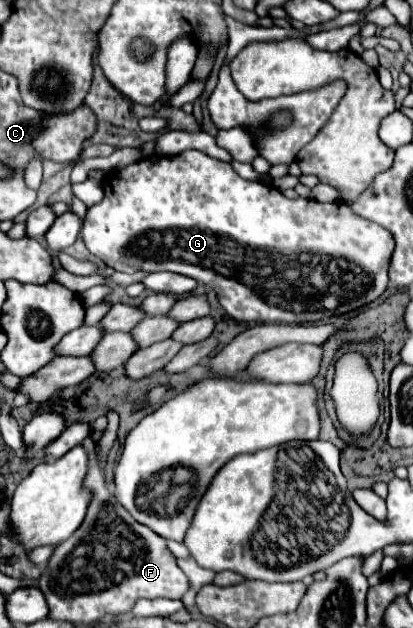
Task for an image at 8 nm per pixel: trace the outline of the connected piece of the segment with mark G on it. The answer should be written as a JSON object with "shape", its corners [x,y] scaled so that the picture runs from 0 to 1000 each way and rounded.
{"shape":[[[443,240],[433,247],[419,250],[400,250],[400,247],[366,247],[351,253],[337,253],[332,260],[308,263],[303,269],[254,279],[254,298],[249,307],[254,314],[211,333],[206,342],[206,355],[196,365],[196,377],[206,384],[206,393],[215,396],[215,403],[225,403],[230,409],[240,409],[259,425],[274,425],[278,432],[298,432],[298,435],[322,435],[322,432],[356,432],[356,435],[375,435],[375,432],[414,432],[414,435],[433,435],[433,438],[453,438],[482,451],[511,454],[525,467],[525,476],[535,482],[535,489],[550,495],[550,502],[559,502],[574,511],[613,511],[613,514],[763,514],[772,511],[772,505],[792,505],[792,498],[763,498],[763,495],[811,495],[821,492],[821,486],[831,486],[831,479],[840,479],[840,473],[850,473],[850,486],[840,492],[821,492],[821,495],[855,495],[869,492],[879,486],[893,486],[903,479],[913,479],[927,463],[937,460],[942,451],[942,412],[947,403],[956,396],[956,381],[947,377],[947,371],[937,365],[927,365],[923,358],[908,358],[903,352],[889,352],[879,346],[869,346],[864,339],[855,339],[855,333],[840,323],[772,323],[763,317],[695,317],[676,301],[637,295],[637,291],[617,291],[617,288],[598,288],[584,285],[554,260],[525,256],[516,250],[501,250],[487,240]]]}

